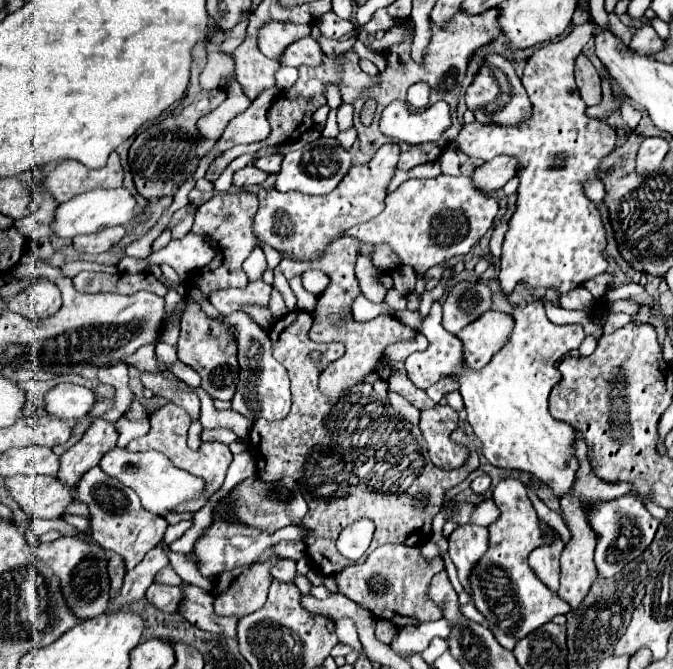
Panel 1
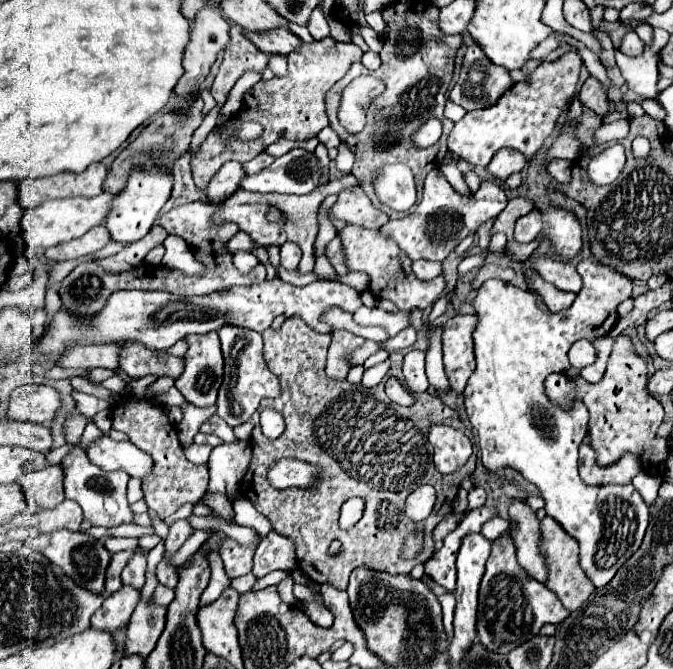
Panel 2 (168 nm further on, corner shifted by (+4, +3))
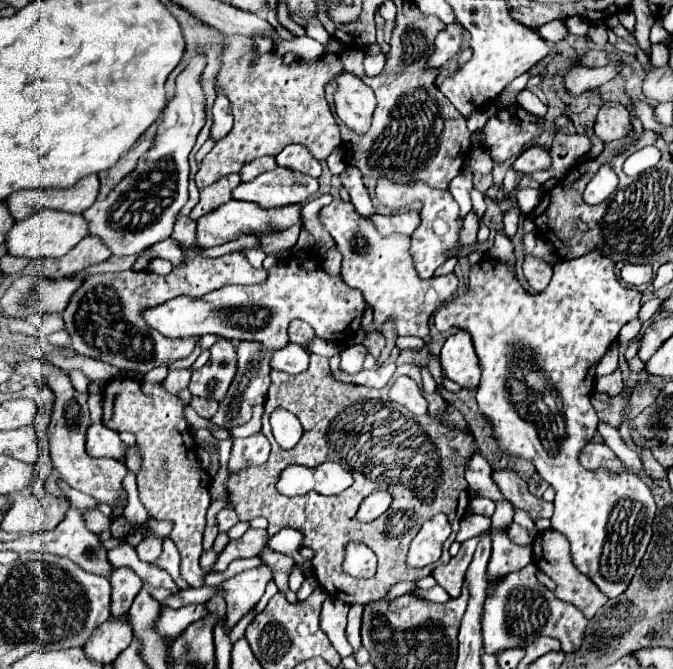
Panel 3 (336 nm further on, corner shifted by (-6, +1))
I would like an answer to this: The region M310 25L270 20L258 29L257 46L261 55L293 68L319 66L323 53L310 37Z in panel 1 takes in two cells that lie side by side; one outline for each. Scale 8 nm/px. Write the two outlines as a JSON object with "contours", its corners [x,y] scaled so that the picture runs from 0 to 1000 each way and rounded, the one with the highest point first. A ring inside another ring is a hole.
{"contours":[[[[401,30],[383,43],[382,69],[388,82],[415,90],[434,63],[461,51],[461,37]]],[[[458,52],[429,66],[416,82],[415,93],[416,97],[444,103],[449,99],[474,99],[478,88],[480,79],[473,61]]]]}

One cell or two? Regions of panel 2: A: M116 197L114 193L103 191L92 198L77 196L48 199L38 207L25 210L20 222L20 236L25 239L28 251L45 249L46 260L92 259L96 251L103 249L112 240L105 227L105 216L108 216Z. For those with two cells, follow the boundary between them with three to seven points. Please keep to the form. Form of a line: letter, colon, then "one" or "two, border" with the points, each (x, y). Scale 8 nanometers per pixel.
A: two, border (104, 225), (92, 226), (84, 234), (59, 242), (46, 250)

